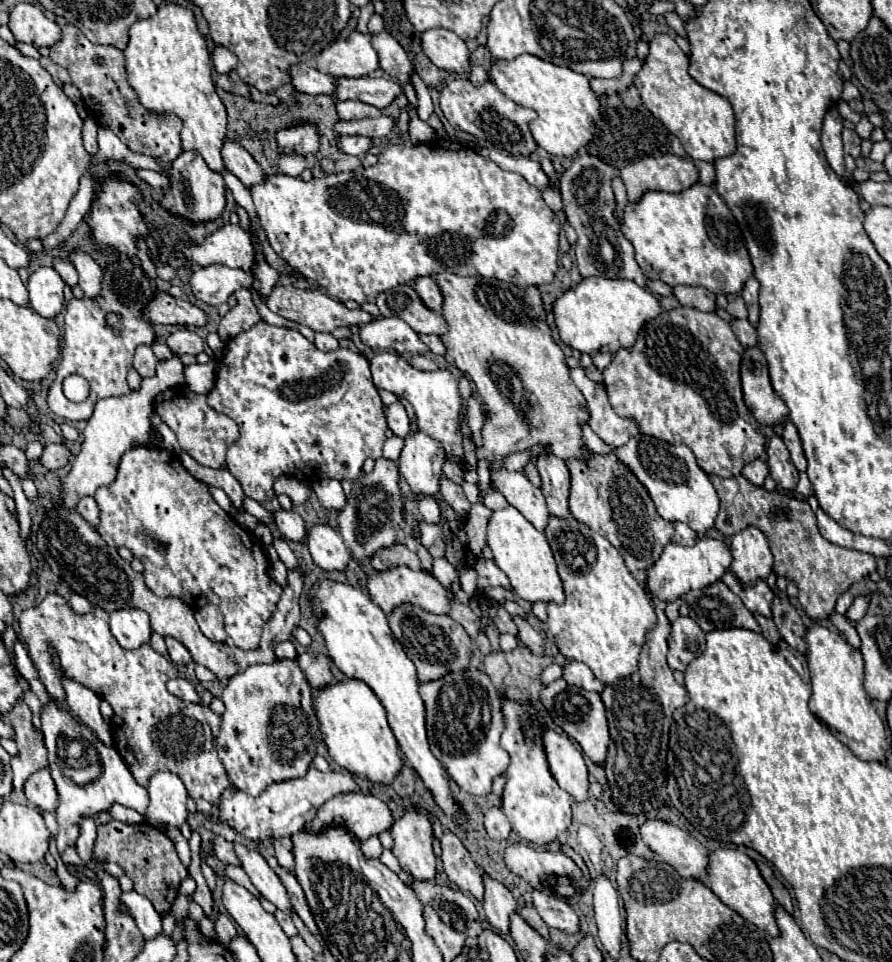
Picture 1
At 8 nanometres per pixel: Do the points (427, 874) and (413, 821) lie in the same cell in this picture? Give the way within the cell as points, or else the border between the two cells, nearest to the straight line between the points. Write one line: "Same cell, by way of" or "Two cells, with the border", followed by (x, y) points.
Same cell, by way of (410, 834)

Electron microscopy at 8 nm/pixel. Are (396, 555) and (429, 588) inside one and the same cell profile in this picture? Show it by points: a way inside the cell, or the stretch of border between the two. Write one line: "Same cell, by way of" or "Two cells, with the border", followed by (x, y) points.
Two cells, with the border (377, 571), (382, 572), (402, 565), (408, 566), (409, 568), (411, 568), (411, 570), (416, 571), (423, 568)

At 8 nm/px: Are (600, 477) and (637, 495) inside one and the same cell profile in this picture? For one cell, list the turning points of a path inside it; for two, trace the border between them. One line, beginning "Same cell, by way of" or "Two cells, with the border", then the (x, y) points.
Same cell, by way of (618, 487)

